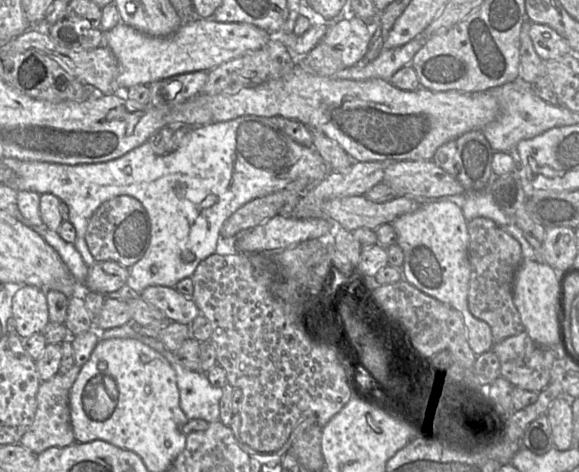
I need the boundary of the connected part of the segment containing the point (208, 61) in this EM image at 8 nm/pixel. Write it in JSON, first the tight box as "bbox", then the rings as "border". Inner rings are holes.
{"bbox":[103,17,271,88],"border":[[[195,17],[185,20],[181,27],[167,37],[152,37],[123,23],[104,32],[103,45],[109,47],[118,60],[119,73],[116,78],[118,88],[144,84],[171,76],[211,69],[235,59],[245,53],[263,47],[271,35],[247,23],[221,23],[212,18]]]}

